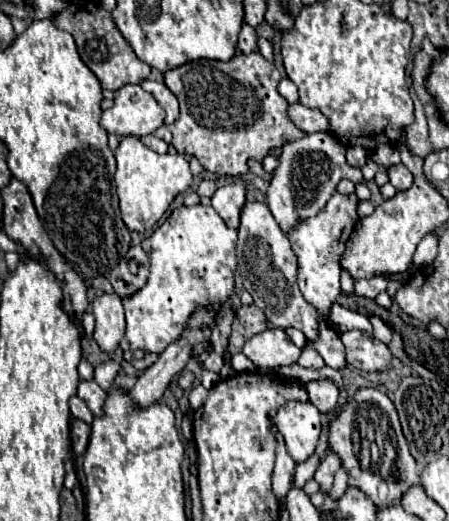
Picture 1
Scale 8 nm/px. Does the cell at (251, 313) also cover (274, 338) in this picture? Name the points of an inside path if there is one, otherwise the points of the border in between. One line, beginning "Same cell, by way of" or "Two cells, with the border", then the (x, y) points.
Two cells, with the border (242, 352), (245, 343), (253, 335), (262, 333), (270, 326)

